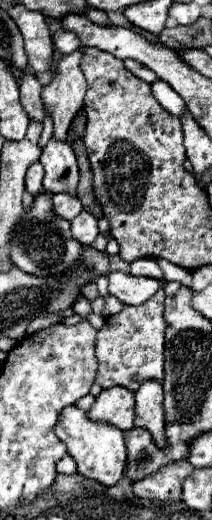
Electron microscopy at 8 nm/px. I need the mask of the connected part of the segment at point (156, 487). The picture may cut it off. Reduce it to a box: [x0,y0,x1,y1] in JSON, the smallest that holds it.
[134,462,196,500]

